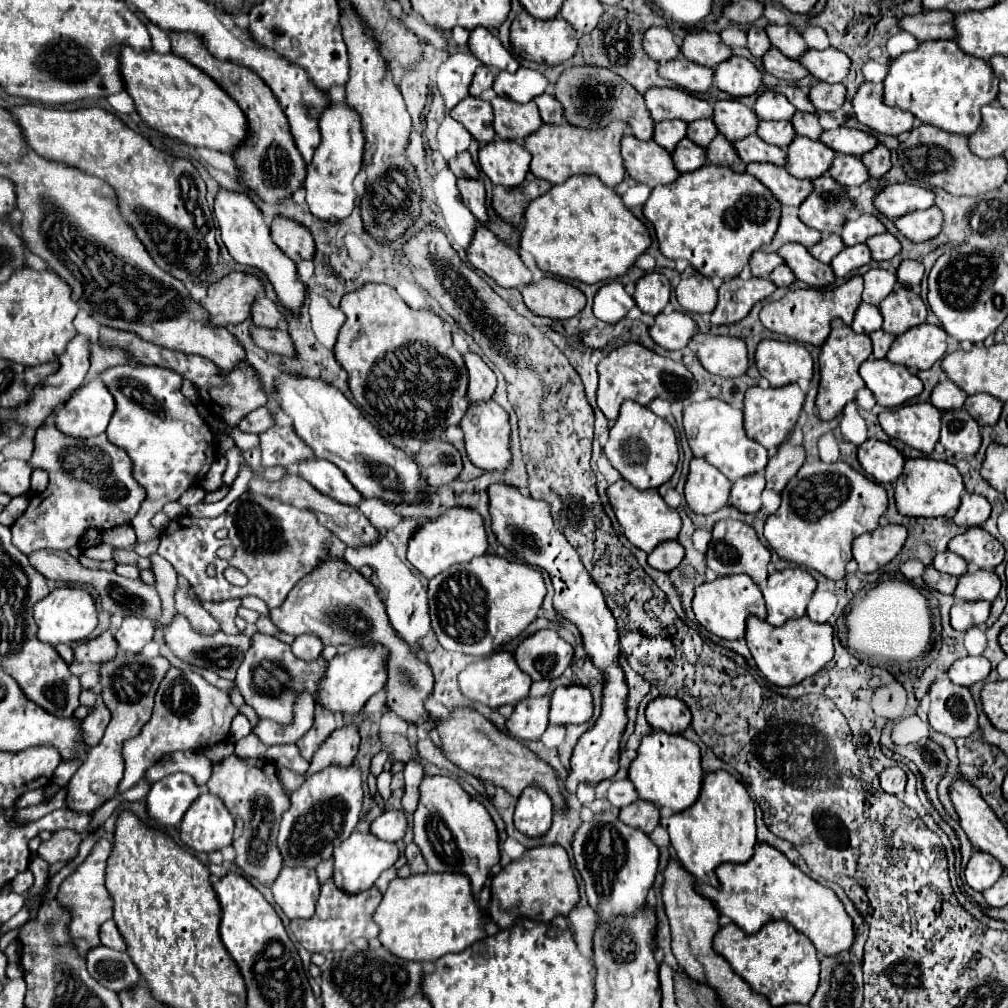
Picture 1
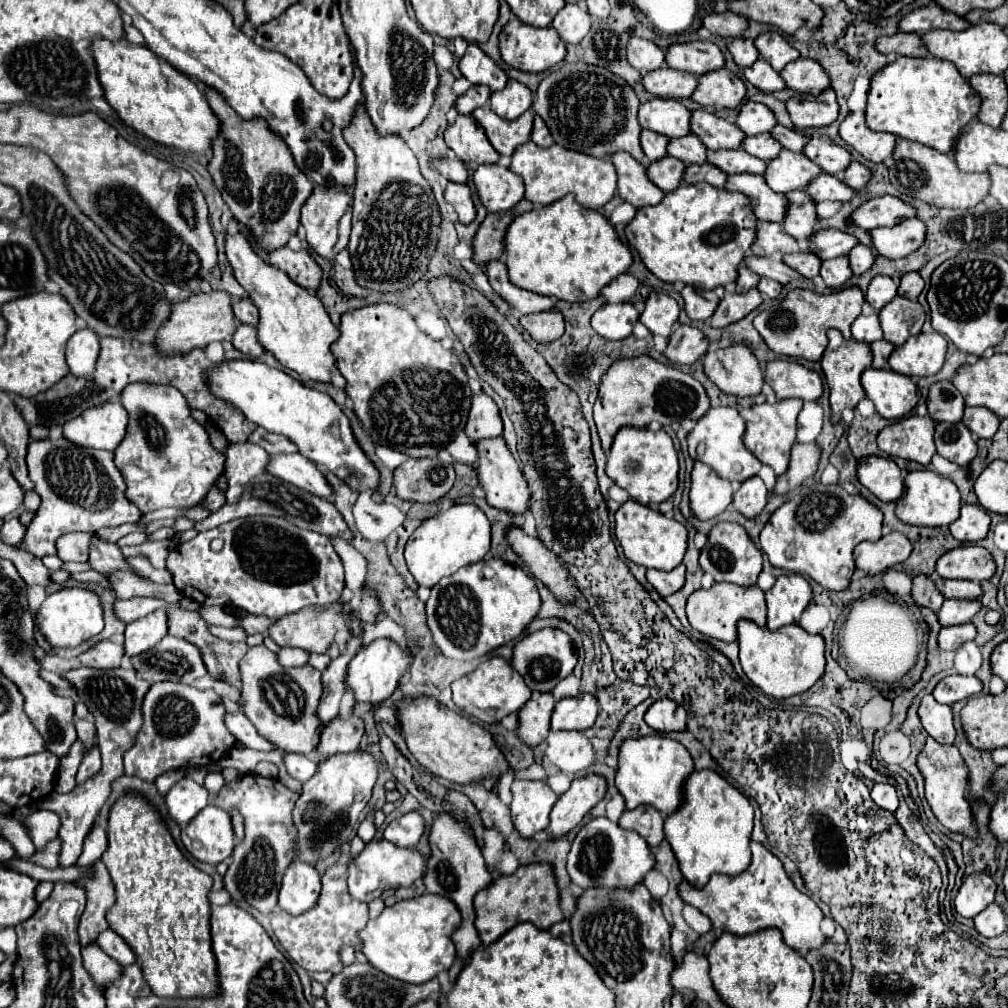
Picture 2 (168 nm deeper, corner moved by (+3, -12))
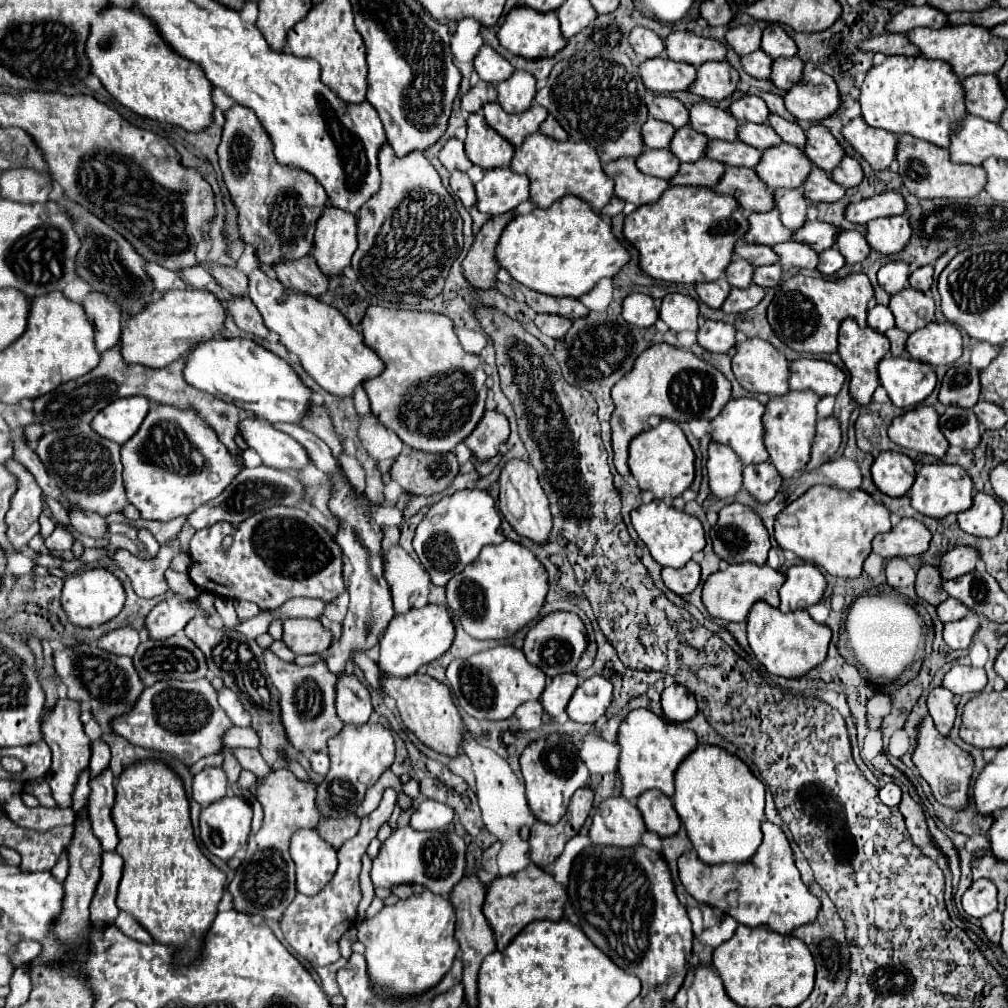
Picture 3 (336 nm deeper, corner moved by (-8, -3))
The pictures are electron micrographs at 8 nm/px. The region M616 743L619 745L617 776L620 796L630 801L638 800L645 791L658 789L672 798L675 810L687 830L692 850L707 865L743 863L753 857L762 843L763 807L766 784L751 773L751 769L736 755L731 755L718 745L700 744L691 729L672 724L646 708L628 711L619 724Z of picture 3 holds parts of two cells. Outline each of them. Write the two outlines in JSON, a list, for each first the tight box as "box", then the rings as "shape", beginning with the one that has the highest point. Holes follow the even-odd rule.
[{"box":[616,708,700,801],"shape":[[[646,708],[628,711],[619,724],[616,743],[620,749],[617,769],[620,796],[630,801],[638,800],[641,794],[652,789],[658,789],[672,798],[676,789],[674,777],[678,767],[700,745],[694,731],[672,724],[666,717],[661,718]]]},{"box":[675,744,766,865],"shape":[[[700,744],[675,775],[675,810],[687,830],[692,850],[707,865],[743,863],[762,843],[766,784],[736,755],[718,745]]]}]

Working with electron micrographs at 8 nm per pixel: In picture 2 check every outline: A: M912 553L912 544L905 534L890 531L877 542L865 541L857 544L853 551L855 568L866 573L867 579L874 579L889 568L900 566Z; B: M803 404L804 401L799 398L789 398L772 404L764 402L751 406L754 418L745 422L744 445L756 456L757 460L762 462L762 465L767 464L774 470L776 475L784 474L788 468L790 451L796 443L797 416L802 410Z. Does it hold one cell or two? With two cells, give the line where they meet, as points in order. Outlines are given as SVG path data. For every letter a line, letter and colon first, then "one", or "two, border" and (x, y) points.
A: one
B: one

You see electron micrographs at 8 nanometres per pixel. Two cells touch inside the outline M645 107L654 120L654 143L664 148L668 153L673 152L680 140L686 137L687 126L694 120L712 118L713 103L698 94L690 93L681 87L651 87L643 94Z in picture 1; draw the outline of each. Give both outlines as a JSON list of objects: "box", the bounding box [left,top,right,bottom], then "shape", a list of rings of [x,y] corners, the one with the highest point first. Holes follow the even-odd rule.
[{"box":[643,87,713,125],"shape":[[[651,87],[644,92],[643,99],[654,122],[678,119],[689,125],[694,120],[712,118],[713,114],[713,103],[711,101],[699,97],[698,94],[685,91],[681,87]]]},{"box":[652,119,687,153],"shape":[[[678,119],[655,122],[652,139],[654,143],[671,153],[678,142],[686,137],[687,126],[687,123]]]}]

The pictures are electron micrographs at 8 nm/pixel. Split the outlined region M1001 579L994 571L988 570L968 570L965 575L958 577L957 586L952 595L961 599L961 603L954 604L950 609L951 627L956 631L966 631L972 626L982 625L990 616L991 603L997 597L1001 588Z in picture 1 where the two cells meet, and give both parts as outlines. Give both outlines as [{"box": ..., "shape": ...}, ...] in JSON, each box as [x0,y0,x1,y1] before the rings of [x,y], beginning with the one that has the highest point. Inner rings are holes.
[{"box":[952,570,1001,603],"shape":[[[968,570],[965,575],[958,577],[952,595],[960,598],[962,603],[990,603],[997,597],[1001,586],[1001,579],[994,571]]]},{"box":[950,603,991,631],"shape":[[[958,603],[950,609],[951,627],[956,631],[966,631],[972,626],[982,625],[990,616],[991,603]]]}]

